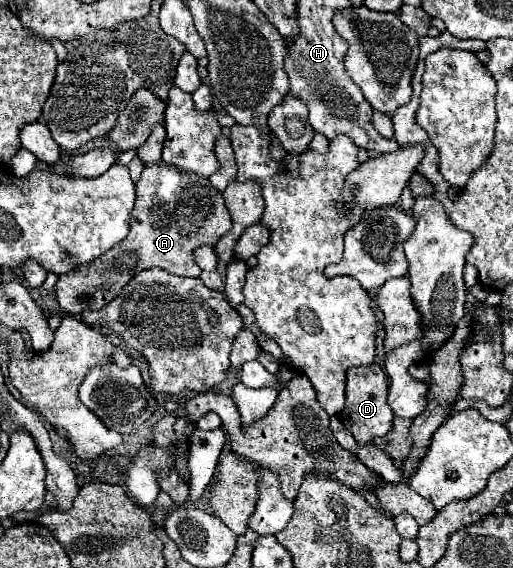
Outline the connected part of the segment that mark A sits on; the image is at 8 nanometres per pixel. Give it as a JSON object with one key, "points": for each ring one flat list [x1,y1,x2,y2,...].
{"points":[[146,165,136,183,136,203,130,217,128,237,106,251,98,261,60,275,56,283,58,305,72,315,86,309,102,309,122,293,122,287,140,271,160,267,174,275,198,278,202,270,195,263,194,251,216,241,230,229,232,221,224,205,222,193,216,191,206,177,182,173,170,165]]}

